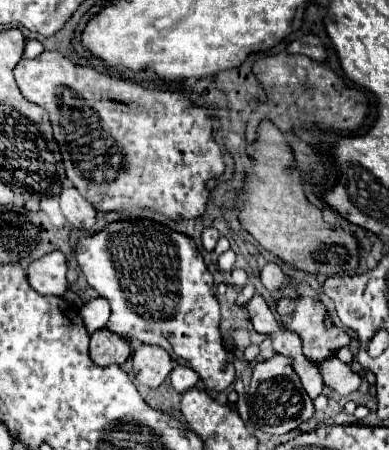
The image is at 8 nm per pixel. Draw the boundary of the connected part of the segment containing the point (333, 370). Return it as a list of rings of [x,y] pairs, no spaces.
[[[331,357],[331,361],[323,361],[323,365],[317,365],[317,367],[319,367],[319,373],[323,375],[325,385],[335,389],[339,395],[349,395],[361,387],[361,375],[353,373],[337,357]]]

